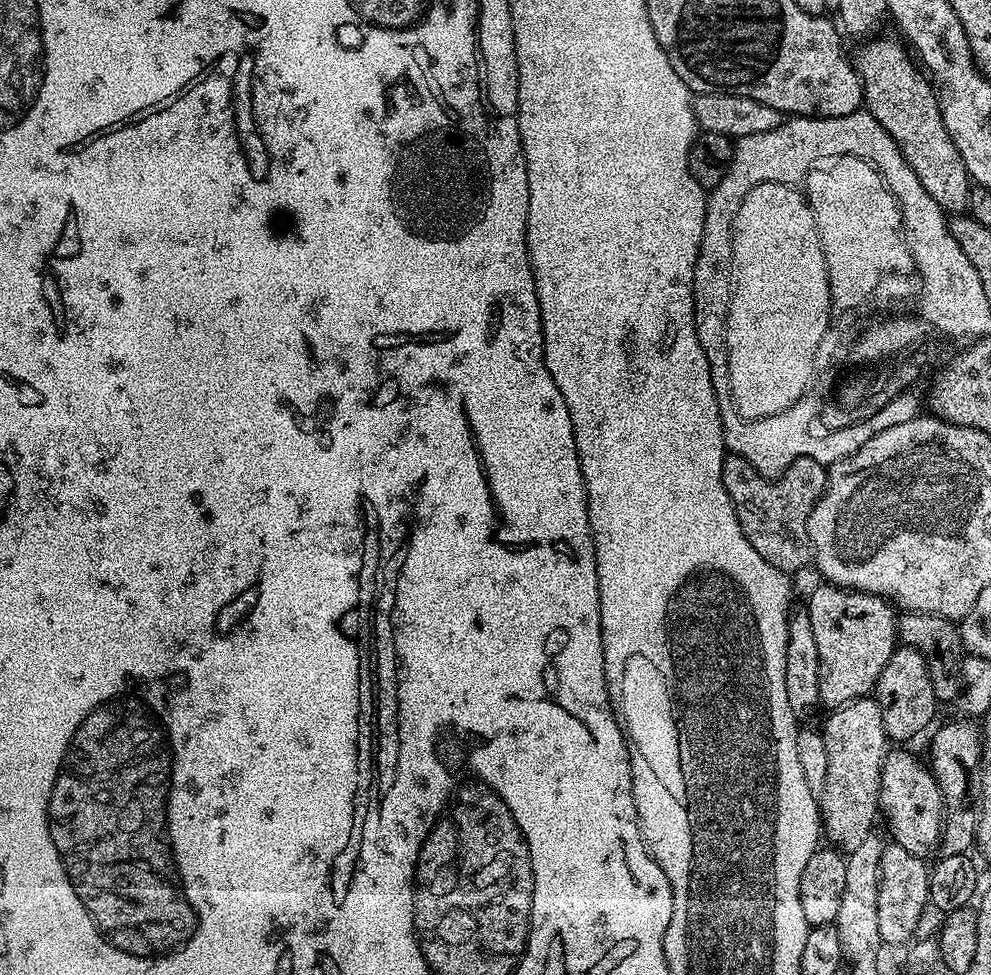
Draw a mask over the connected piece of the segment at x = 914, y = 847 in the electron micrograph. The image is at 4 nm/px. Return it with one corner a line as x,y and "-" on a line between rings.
896,750
889,751
888,755
884,757
884,765
882,766
882,774
880,775
880,812
882,813
883,819
884,816
888,819
888,826
892,830
891,839
898,846
902,846
902,850
910,850
910,854
914,854
915,856
922,856
925,858
931,857
930,854
933,851
934,853
940,847
940,834
944,827
944,799
942,798
942,794
938,790
938,786
936,785
936,779
933,778
931,771
922,763
916,756
911,756
908,752
896,752

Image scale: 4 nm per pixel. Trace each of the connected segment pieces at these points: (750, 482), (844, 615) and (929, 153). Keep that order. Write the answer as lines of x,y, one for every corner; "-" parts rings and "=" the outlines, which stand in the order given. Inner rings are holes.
725,455
722,466
722,482
736,507
746,542
750,542
770,566
785,574
793,574
813,563
814,549
808,533
808,519
826,490
827,481
828,468
810,457
798,458
783,476
775,480
767,480
758,474
758,470
741,456
=
827,582
821,583
821,585
821,588
816,588
809,594
806,611
810,618
810,626
814,626
814,642
818,642
818,658
820,659
820,681
818,682
818,690
820,691
820,703
825,709
835,710
841,708
843,704
849,704
851,700
865,699
865,697
875,689
882,670
886,670
886,662
890,662
893,652
895,652
898,647
898,612
883,596
872,596
868,592
853,592
851,588
838,588
835,584
=
883,36
861,43
864,45
857,50
856,56
854,52
856,72
864,85
863,107
894,138
910,169
940,209
945,214
967,213
974,185
966,170
966,162
962,162
962,154
958,154
958,146
954,146
946,130
946,122
942,122
942,110
932,83
913,53
899,39

